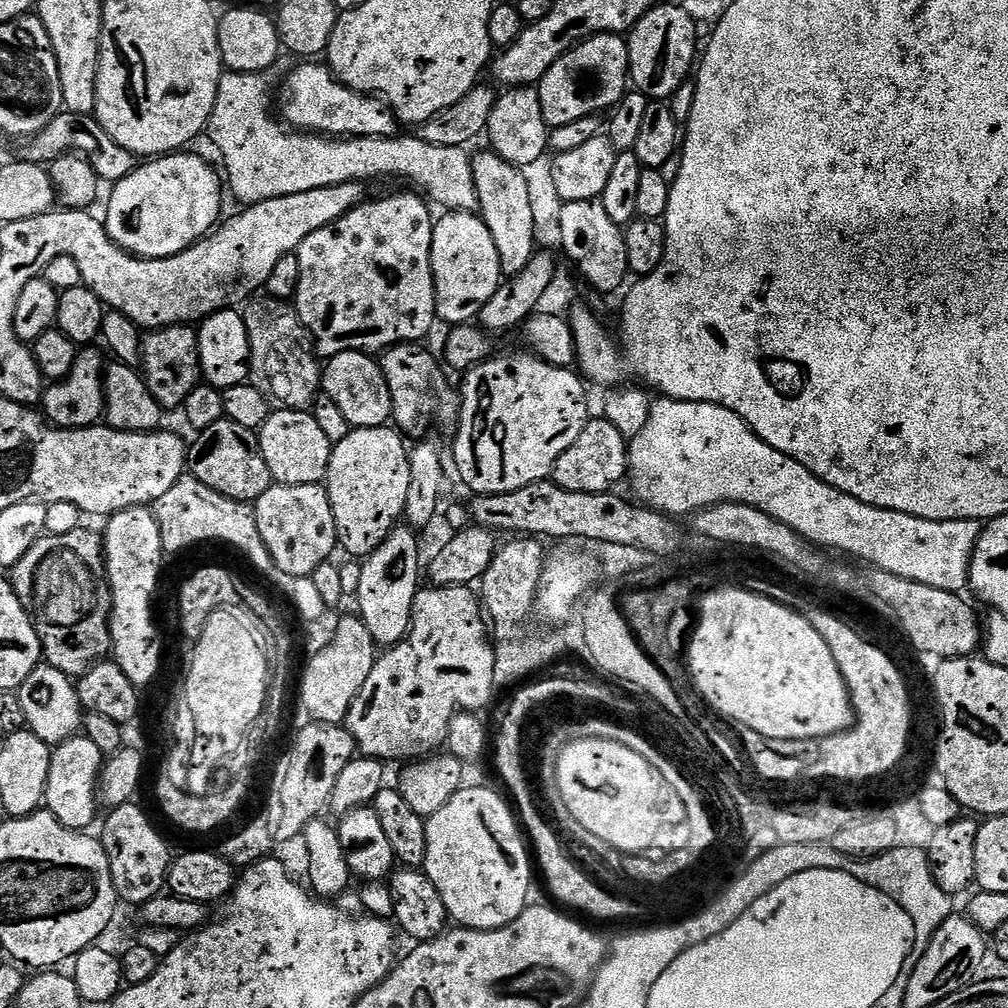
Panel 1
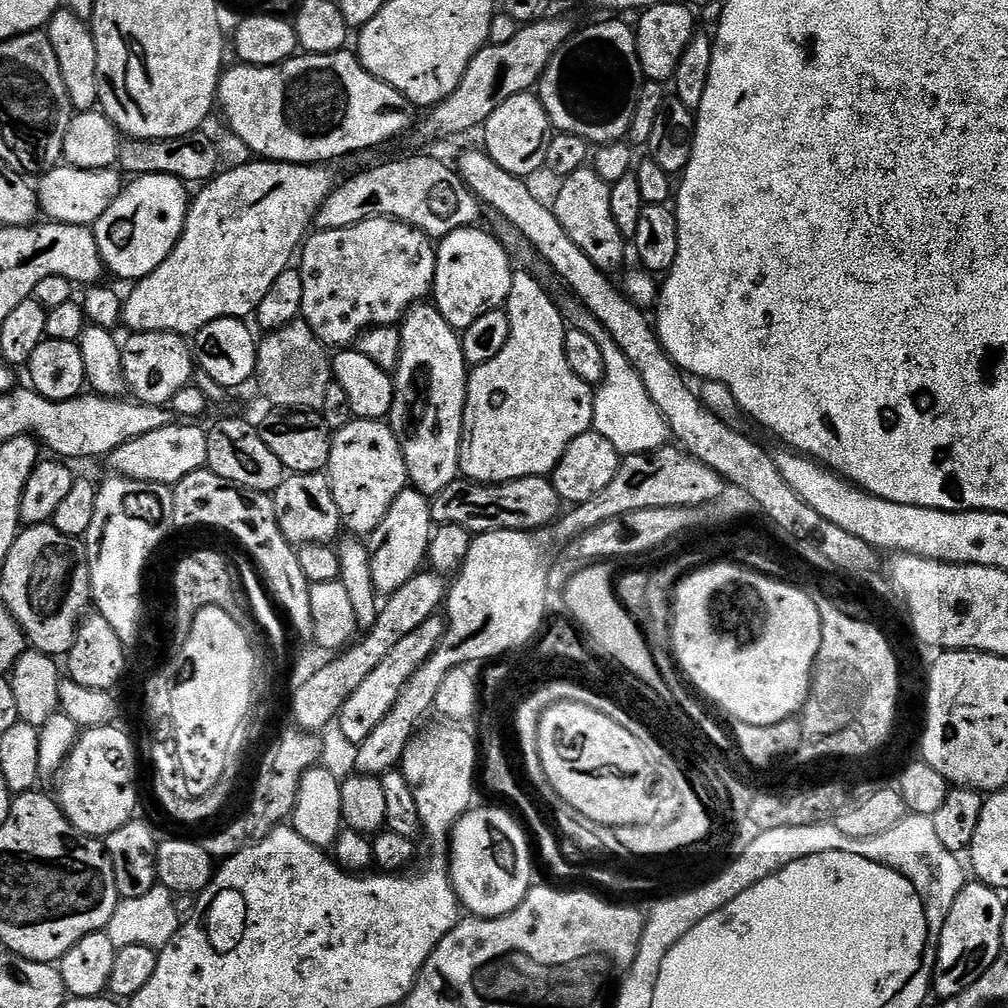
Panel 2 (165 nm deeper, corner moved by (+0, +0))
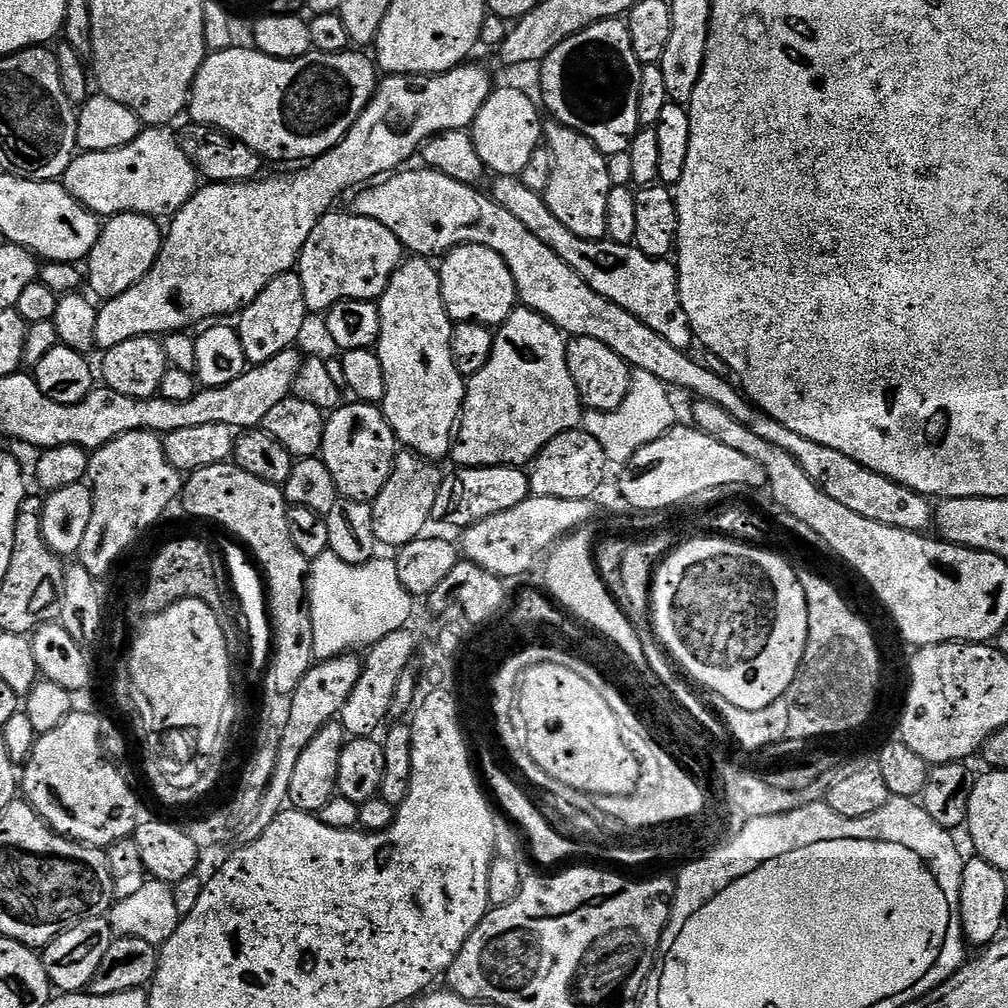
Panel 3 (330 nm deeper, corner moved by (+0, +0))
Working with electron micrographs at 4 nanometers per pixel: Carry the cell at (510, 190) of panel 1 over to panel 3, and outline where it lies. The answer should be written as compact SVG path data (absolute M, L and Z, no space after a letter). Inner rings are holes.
M517 306L510 314L510 318L506 318L506 322L495 329L494 335L496 341L492 347L490 362L486 362L486 366L482 366L482 370L478 370L478 374L474 374L467 381L463 415L459 419L458 435L455 437L454 447L450 453L451 459L456 459L455 463L461 468L481 468L482 466L502 466L503 464L513 466L531 465L537 454L546 446L546 442L558 438L558 434L569 432L571 428L579 428L582 424L582 401L578 390L574 386L574 378L570 374L568 340L565 333L561 332L558 326L551 324L542 314L523 306Z

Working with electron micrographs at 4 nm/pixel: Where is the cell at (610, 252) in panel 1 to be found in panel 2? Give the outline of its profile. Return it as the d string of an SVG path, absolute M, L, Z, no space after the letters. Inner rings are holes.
M585 166L560 180L554 205L558 222L562 222L562 230L574 238L574 246L578 246L594 266L605 270L613 270L623 262L624 244L626 248L626 238L618 230L614 214L610 214L611 193L612 185L596 173L595 167Z

